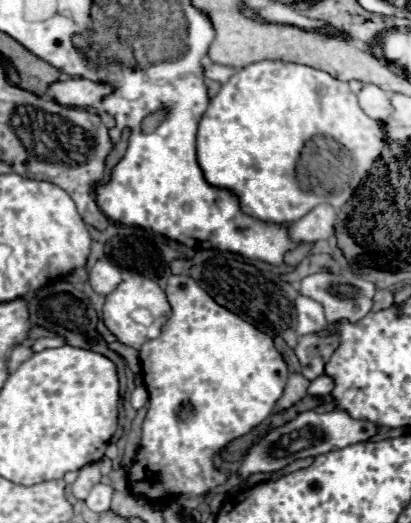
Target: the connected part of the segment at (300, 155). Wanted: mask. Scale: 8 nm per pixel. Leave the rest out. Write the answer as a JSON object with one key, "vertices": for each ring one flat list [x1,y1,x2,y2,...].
{"vertices":[[264,60,264,62,256,62,256,64,250,64,242,70,238,70,226,84,222,84,220,92,210,100,206,112,200,120,200,126,198,126,198,164,200,164,208,184,228,190,238,198,244,214,248,214,256,220,262,220,262,222,270,222,270,224,290,224,290,222,300,220,304,214,308,214,312,208,316,208,318,204,324,204,324,202,332,204,334,208,340,208,350,198,350,194,356,190,356,186,362,182,362,178,368,174,368,170,378,162,386,142,390,142,390,140,384,138,382,124,378,120,368,118,362,112,362,108,358,106,356,94,350,90,348,82,336,80,322,70,314,70,314,68,308,68,302,64]]}

